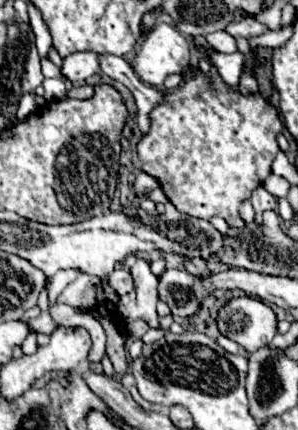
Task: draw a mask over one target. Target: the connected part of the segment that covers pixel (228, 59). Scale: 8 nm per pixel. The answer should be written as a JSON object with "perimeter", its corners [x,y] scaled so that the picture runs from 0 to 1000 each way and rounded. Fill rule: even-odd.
{"perimeter":[[[678,116],[671,121],[685,130],[698,130],[698,140],[732,158],[732,172],[752,181],[752,191],[779,205],[799,200],[799,177],[805,167],[792,163],[812,163],[812,149],[819,149],[819,130],[805,121],[785,121],[785,126],[738,126],[738,121],[718,121],[718,116]]]}

